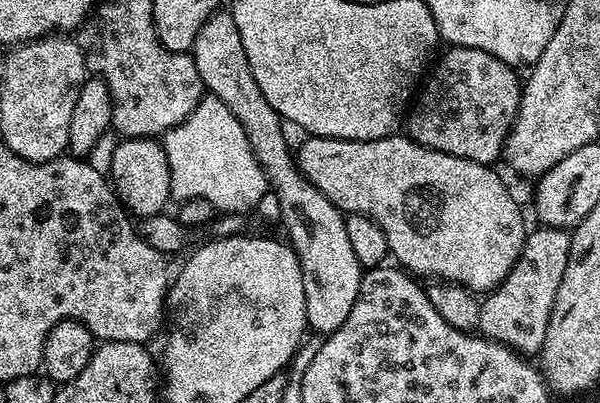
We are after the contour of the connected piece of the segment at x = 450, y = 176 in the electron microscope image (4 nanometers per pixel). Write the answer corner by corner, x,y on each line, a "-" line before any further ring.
393,135
383,137
382,139
374,139
373,141
339,141
333,137
313,136
309,136
304,140
308,141
301,143
300,153
298,149
298,164
299,170
303,173
306,180
316,187
330,203
336,205
342,214
361,213
370,219
374,219
374,223
378,223
378,227
382,227
382,231
386,235
389,254
394,258
394,261
396,257
395,264
403,267
409,274
415,275
420,279
432,277
428,279
435,279
440,283
463,285
464,288
472,290
477,295
484,295
495,289
501,281
506,279
506,275
512,270
518,258
520,258
520,253
524,249
524,242
526,240
524,217
520,214
519,203
512,198
511,191
500,182
500,177
495,173
495,168
492,165
474,163
470,159
455,157
437,149
427,149
425,145
420,145
407,135

